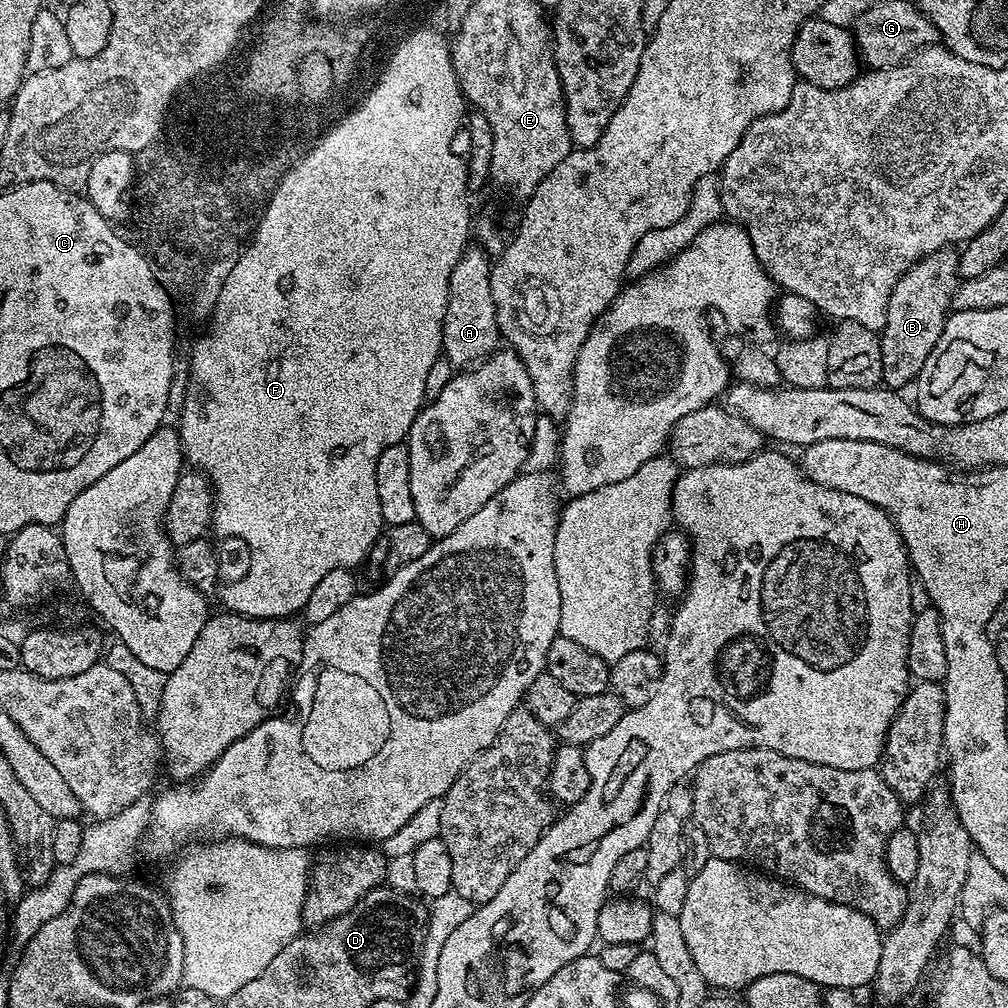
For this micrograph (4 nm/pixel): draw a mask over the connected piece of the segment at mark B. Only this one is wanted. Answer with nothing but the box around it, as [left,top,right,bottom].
[879,248,961,390]

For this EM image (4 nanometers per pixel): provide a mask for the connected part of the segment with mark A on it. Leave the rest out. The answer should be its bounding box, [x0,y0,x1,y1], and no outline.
[442,246,502,370]

